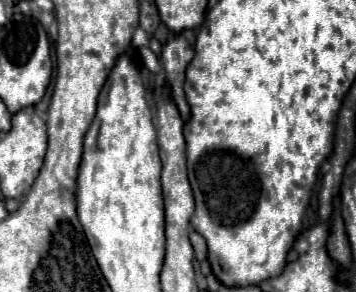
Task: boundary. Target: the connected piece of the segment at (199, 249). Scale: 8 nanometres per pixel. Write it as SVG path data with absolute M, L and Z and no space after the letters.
M191 230L191 232L189 232L189 240L191 240L191 244L193 244L193 250L195 250L197 260L207 258L207 242L205 242L205 238L203 238L199 232Z

